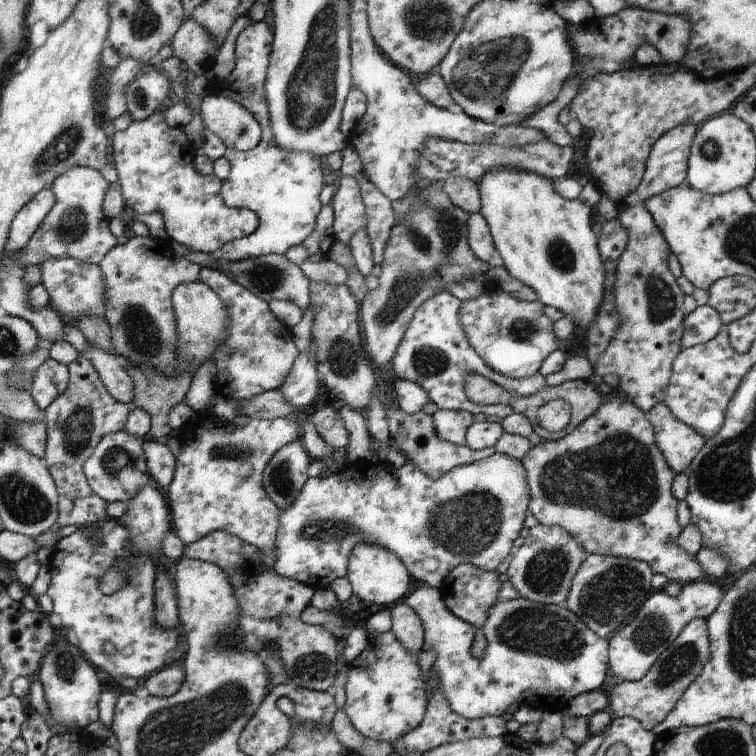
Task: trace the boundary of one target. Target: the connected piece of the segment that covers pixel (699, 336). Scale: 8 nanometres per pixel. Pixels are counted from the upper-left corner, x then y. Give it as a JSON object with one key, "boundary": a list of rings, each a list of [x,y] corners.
{"boundary":[[[709,305],[698,306],[694,312],[685,317],[682,346],[694,347],[710,340],[724,328],[718,312]]]}

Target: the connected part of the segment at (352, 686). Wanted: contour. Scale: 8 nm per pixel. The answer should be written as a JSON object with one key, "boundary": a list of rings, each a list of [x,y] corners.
{"boundary":[[[391,631],[368,634],[366,650],[350,662],[346,682],[346,704],[343,708],[347,724],[368,740],[398,742],[424,720],[427,700],[417,654],[408,652]]]}

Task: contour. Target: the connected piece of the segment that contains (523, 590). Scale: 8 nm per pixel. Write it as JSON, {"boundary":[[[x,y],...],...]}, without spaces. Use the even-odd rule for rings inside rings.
{"boundary":[[[538,524],[530,529],[530,535],[524,544],[512,554],[512,562],[506,574],[519,597],[544,605],[563,606],[572,580],[588,556],[582,544],[578,544],[576,536],[571,536],[564,528]]]}

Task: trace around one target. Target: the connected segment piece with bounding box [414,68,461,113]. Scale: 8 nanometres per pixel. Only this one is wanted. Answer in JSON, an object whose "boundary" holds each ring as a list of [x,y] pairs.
{"boundary":[[[435,68],[430,73],[422,76],[421,80],[414,84],[416,92],[433,106],[448,110],[452,113],[460,113],[461,109],[454,103],[445,86],[440,72]]]}

